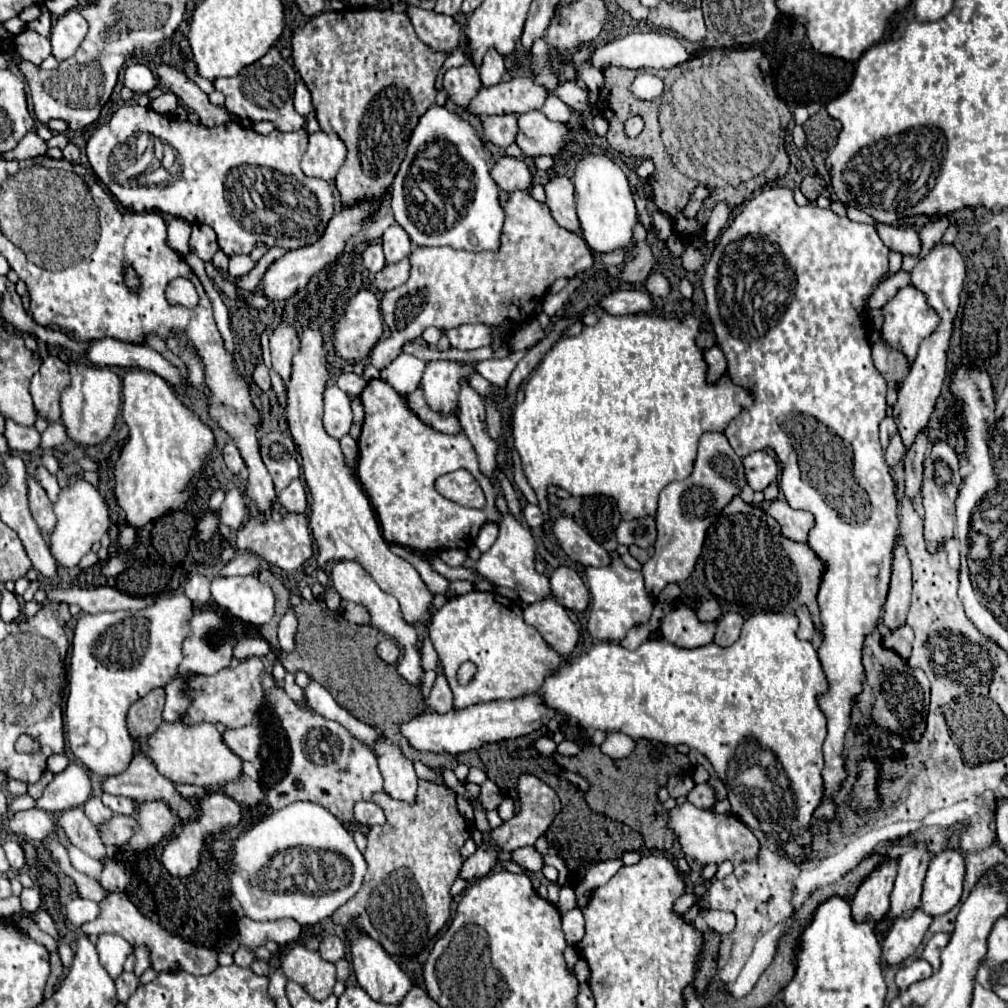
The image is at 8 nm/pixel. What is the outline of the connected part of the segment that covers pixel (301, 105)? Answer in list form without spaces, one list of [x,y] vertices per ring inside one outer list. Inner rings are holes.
[[[298,76],[297,88],[295,88],[294,94],[294,107],[301,116],[307,116],[309,112],[313,112],[313,102],[311,102],[311,92],[307,90],[305,82]]]

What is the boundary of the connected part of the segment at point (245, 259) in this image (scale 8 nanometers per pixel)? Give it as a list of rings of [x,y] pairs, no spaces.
[[[245,254],[229,258],[229,278],[239,278],[239,276],[247,274],[253,268],[253,264],[255,262],[249,256],[245,256]]]

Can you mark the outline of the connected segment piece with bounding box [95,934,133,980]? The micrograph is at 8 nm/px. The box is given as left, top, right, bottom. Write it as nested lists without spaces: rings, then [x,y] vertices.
[[[107,934],[107,944],[95,944],[95,948],[101,966],[109,972],[113,980],[123,972],[123,962],[133,952],[133,946],[119,934]]]

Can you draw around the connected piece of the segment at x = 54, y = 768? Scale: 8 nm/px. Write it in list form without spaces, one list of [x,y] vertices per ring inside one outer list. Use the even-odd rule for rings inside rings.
[[[61,752],[61,754],[51,754],[51,756],[47,758],[47,770],[53,772],[53,774],[63,772],[63,770],[67,768],[67,764],[69,764],[69,758],[67,758],[65,752]]]

